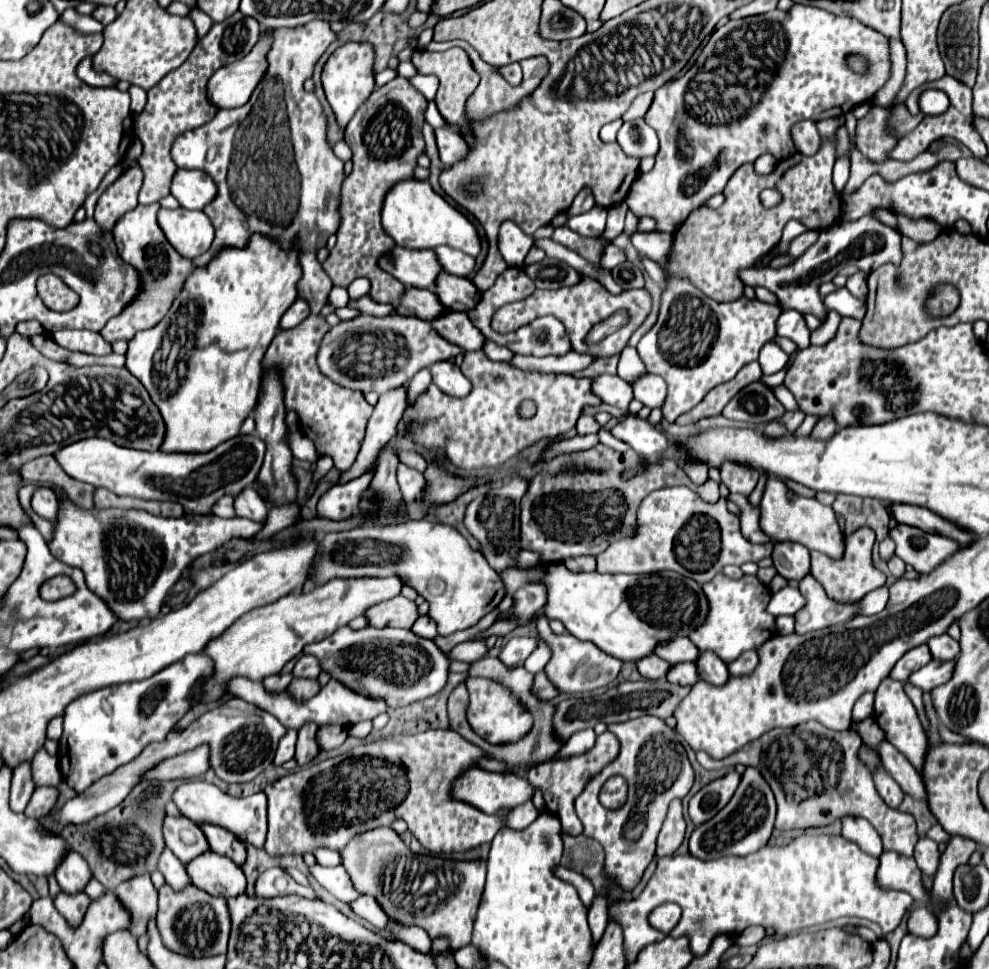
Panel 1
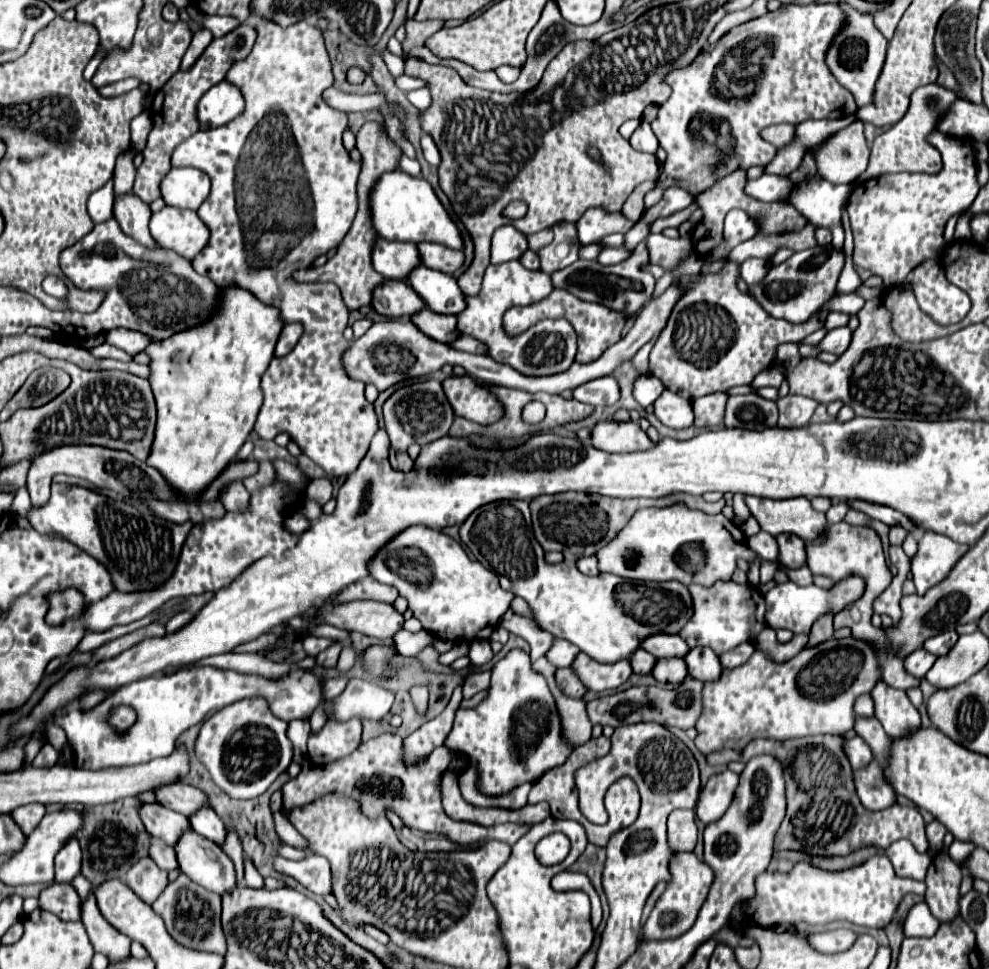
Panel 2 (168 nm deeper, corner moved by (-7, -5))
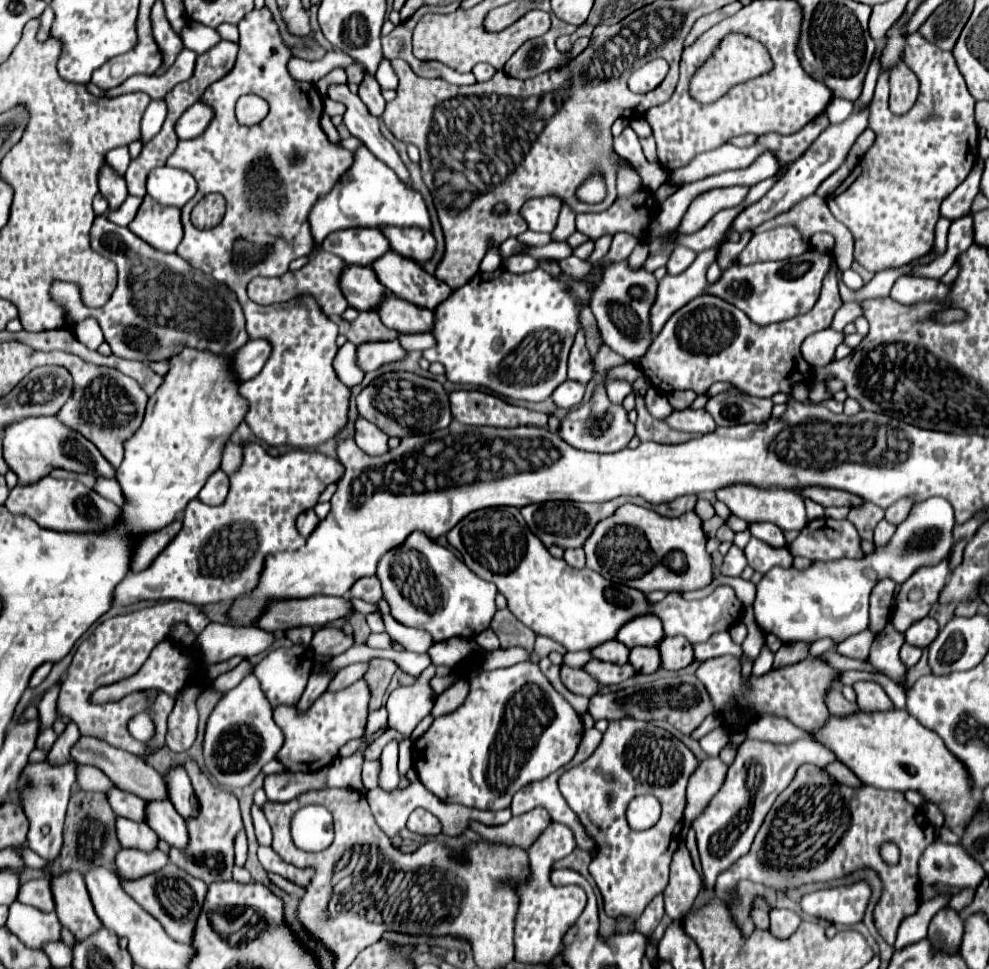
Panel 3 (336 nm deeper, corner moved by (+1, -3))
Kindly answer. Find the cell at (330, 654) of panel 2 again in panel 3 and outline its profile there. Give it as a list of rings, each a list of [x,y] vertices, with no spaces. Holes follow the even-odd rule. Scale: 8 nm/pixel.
[[[326,625],[326,627],[320,627],[314,631],[310,645],[316,655],[336,657],[336,655],[344,653],[346,649],[350,649],[352,643],[354,643],[354,635],[346,635],[342,629]]]

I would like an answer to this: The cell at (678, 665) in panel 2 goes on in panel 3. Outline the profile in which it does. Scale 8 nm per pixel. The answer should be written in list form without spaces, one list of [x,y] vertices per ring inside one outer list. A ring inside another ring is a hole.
[[[632,647],[628,661],[638,673],[654,673],[656,669],[660,669],[656,647]]]

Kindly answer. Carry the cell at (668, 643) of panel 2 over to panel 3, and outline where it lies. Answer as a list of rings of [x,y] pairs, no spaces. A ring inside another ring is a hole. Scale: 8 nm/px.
[[[636,615],[634,619],[626,621],[620,629],[616,639],[624,643],[628,649],[636,645],[648,645],[656,647],[658,639],[662,639],[662,623],[658,623],[658,617],[654,615]]]

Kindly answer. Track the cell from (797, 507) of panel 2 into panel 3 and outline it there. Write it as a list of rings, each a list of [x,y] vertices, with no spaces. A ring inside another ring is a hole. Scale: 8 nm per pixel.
[[[736,483],[736,485],[728,485],[728,487],[722,487],[716,491],[716,499],[726,503],[728,509],[744,519],[746,523],[756,523],[756,521],[770,521],[774,525],[778,525],[780,529],[784,531],[790,531],[790,529],[802,529],[806,527],[808,519],[806,519],[806,511],[804,511],[804,499],[798,497],[798,493],[794,491],[782,491],[778,487],[768,487],[768,489],[762,489],[762,487],[752,487],[752,485],[746,485],[746,483]]]

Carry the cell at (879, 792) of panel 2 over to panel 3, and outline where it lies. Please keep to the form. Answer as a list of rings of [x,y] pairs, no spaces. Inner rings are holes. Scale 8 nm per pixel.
[[[828,763],[826,767],[826,773],[830,773],[830,777],[834,779],[834,781],[838,781],[838,783],[844,783],[844,785],[848,785],[848,787],[860,787],[862,783],[860,783],[860,779],[846,767],[846,765],[842,765],[842,763]]]

